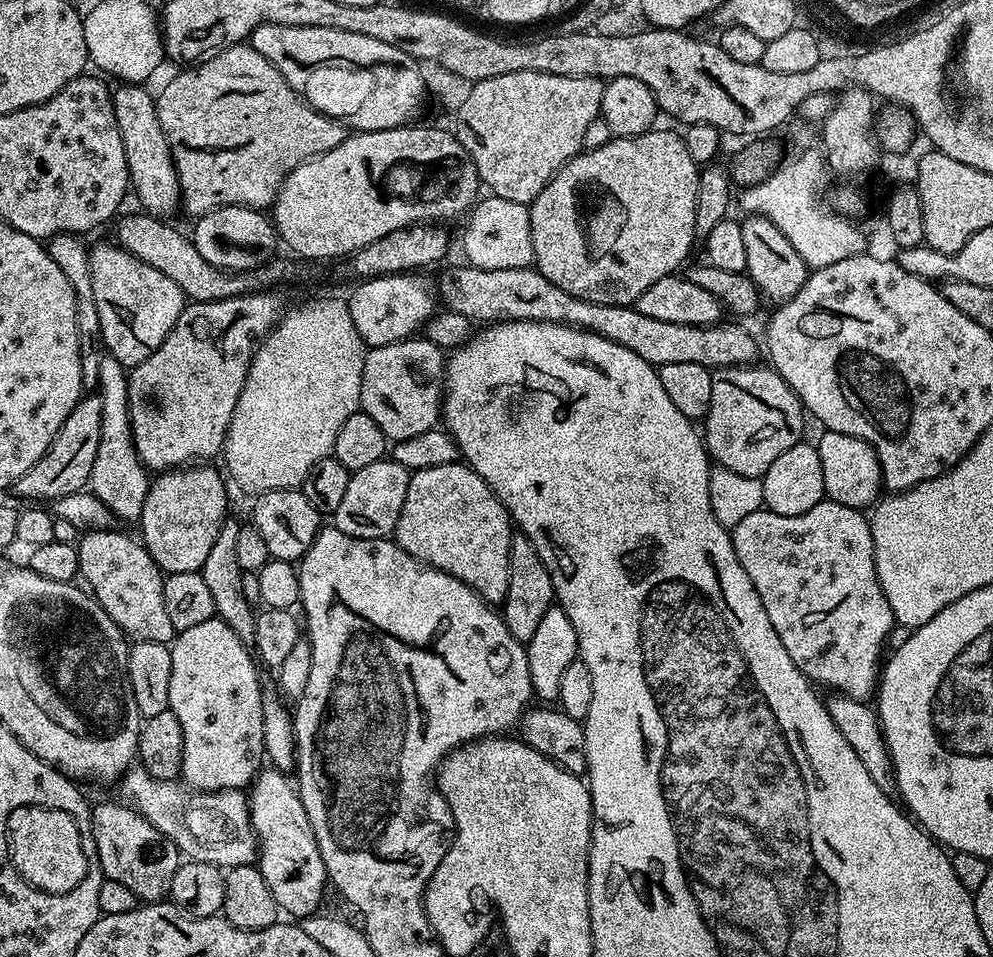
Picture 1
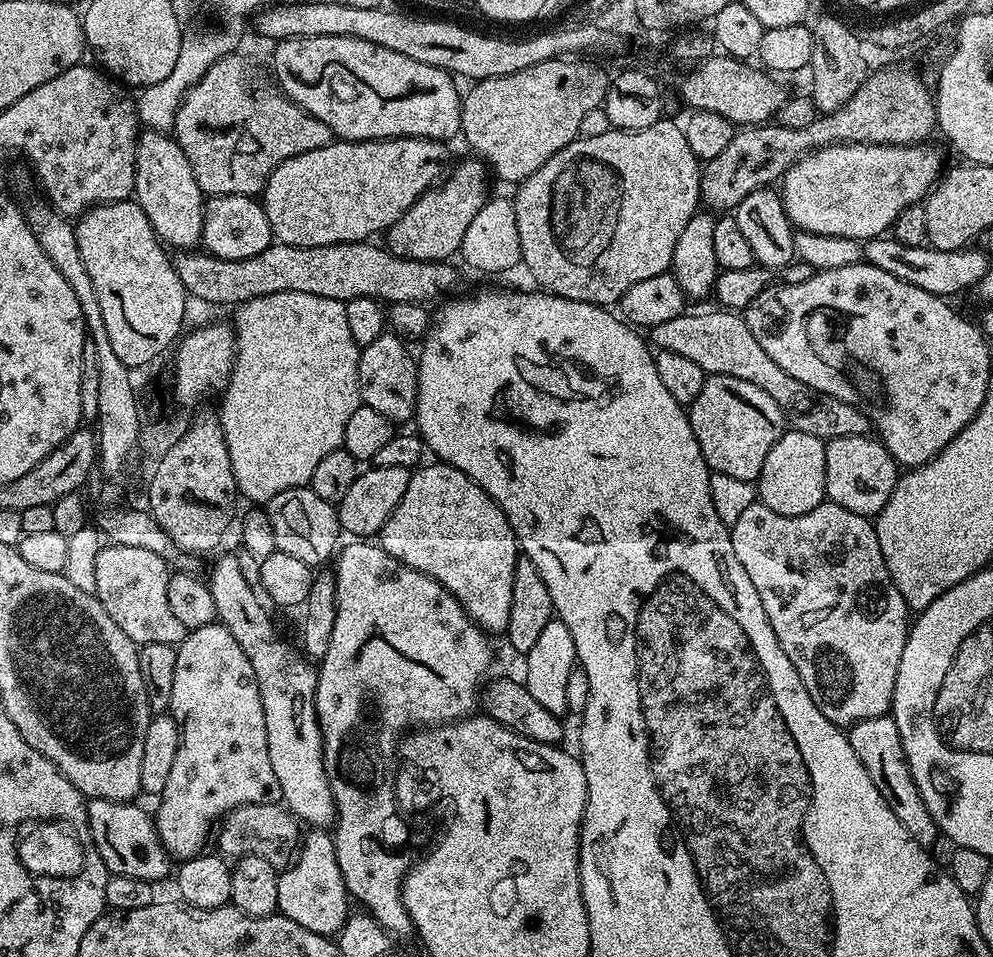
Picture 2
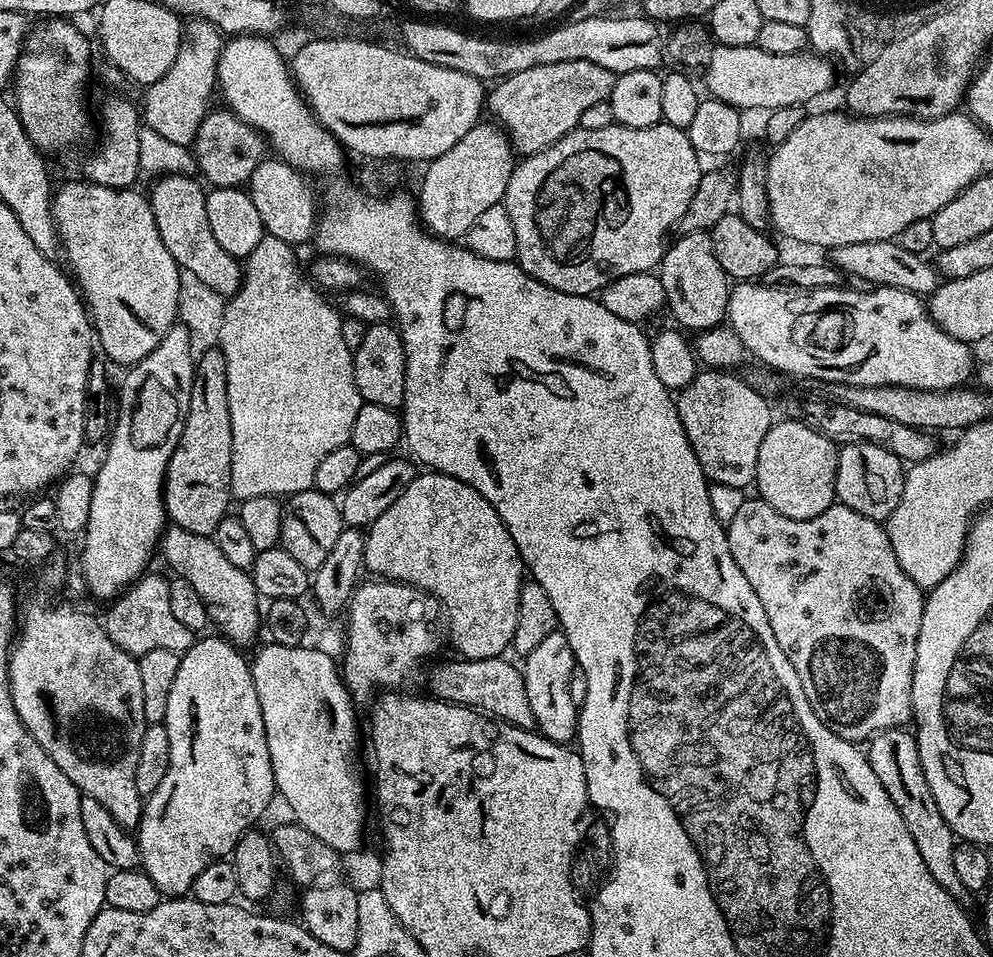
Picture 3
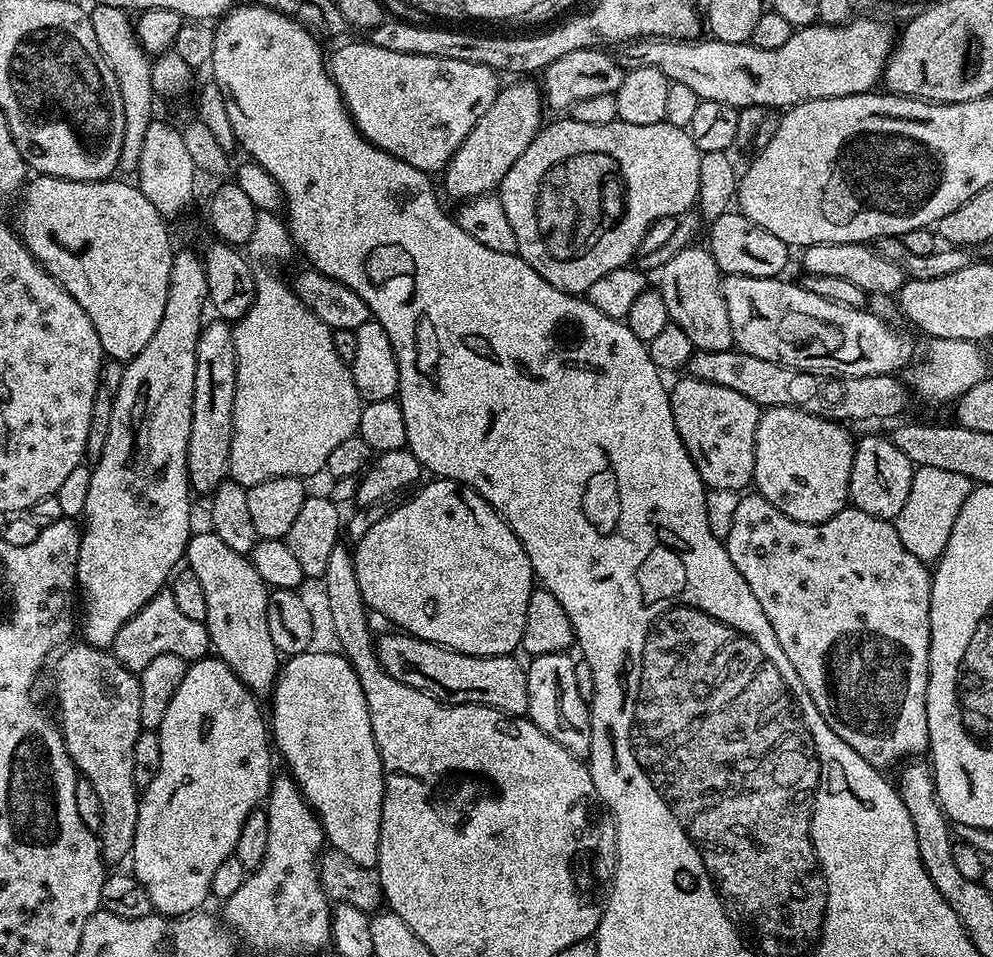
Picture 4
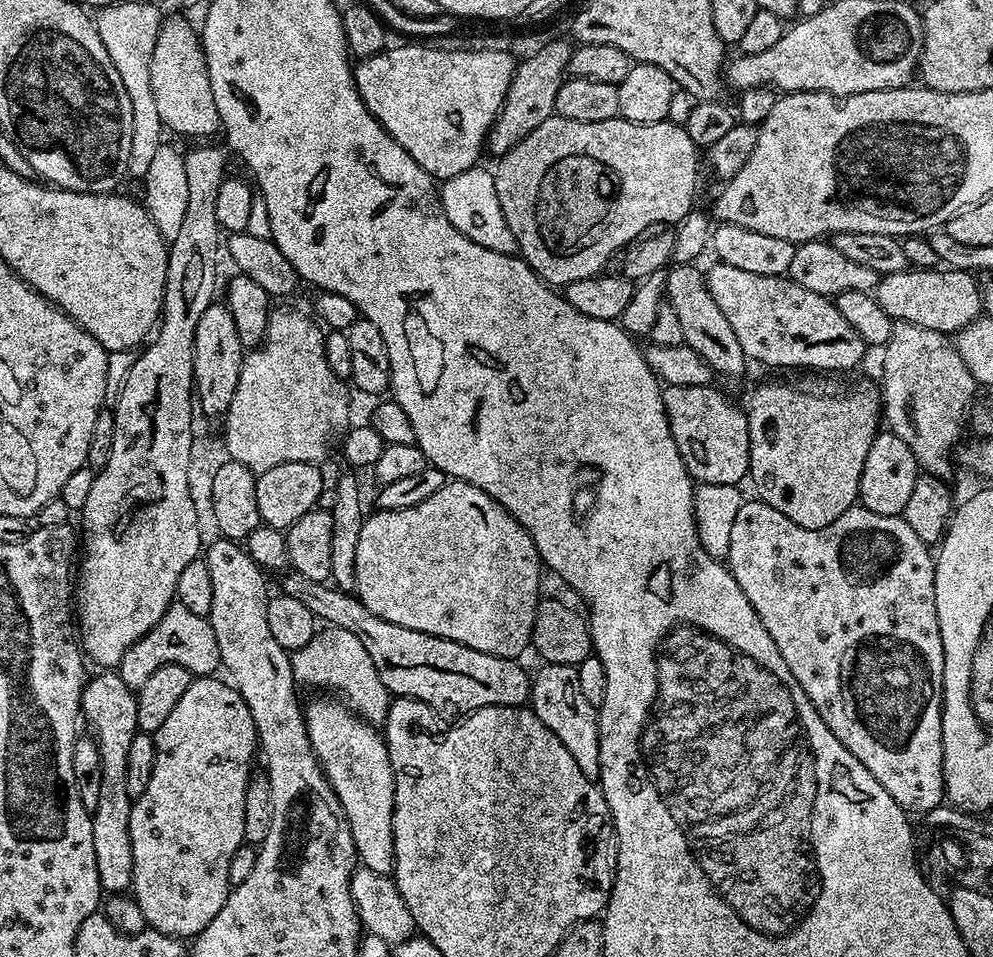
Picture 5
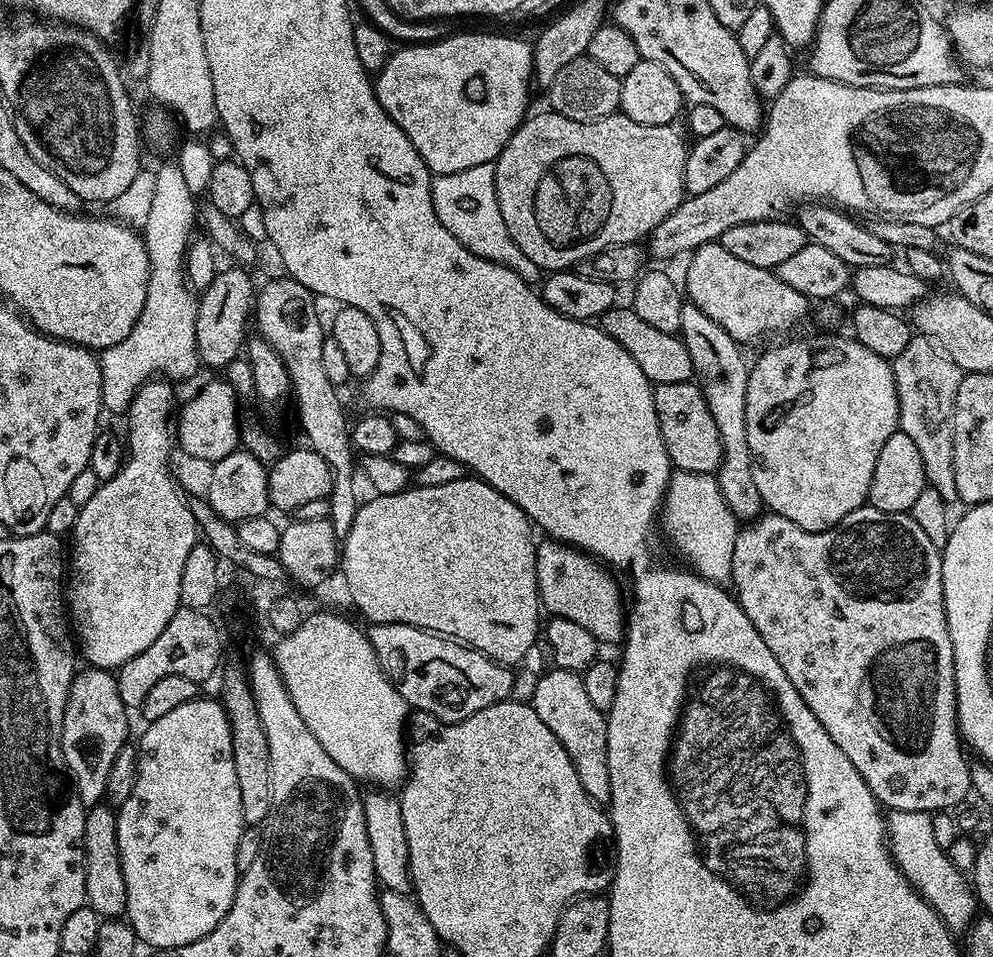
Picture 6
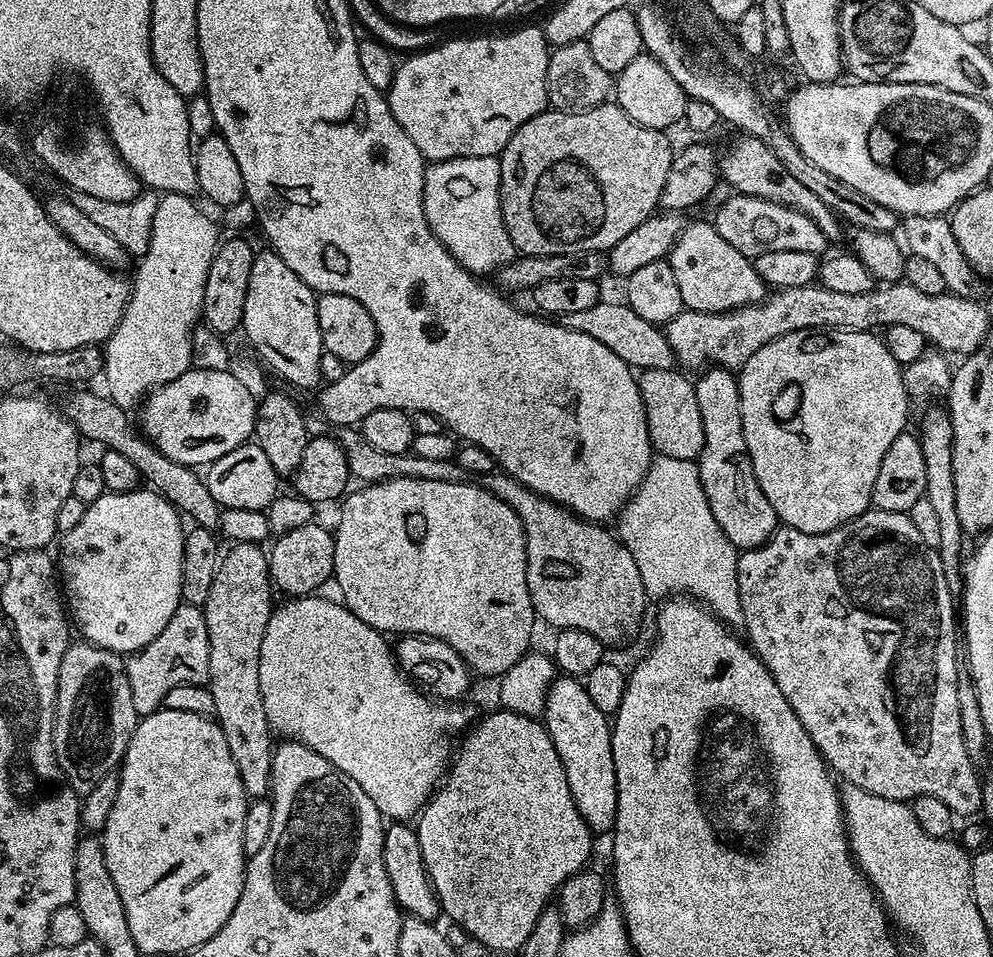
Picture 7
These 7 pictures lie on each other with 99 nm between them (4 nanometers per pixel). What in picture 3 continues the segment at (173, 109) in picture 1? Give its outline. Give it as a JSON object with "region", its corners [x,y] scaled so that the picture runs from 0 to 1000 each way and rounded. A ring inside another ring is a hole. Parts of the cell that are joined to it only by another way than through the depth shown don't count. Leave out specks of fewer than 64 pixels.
{"region":[[[233,115],[210,116],[199,132],[195,162],[197,176],[213,196],[241,196],[249,193],[256,176],[268,163],[268,147],[258,135],[244,127]]]}

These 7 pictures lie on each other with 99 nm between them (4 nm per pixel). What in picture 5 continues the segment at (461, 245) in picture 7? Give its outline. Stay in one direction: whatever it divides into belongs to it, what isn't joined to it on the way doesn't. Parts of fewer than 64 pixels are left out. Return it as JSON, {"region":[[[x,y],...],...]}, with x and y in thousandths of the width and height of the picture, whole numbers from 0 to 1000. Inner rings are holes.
{"region":[[[480,173],[461,182],[457,186],[446,189],[441,196],[443,216],[449,228],[469,249],[481,253],[481,257],[489,257],[493,261],[502,261],[502,265],[521,266],[522,260],[518,245],[514,245],[514,236],[510,236],[510,228],[506,224],[506,215],[502,211],[502,199],[497,194],[497,183],[487,173]]]}

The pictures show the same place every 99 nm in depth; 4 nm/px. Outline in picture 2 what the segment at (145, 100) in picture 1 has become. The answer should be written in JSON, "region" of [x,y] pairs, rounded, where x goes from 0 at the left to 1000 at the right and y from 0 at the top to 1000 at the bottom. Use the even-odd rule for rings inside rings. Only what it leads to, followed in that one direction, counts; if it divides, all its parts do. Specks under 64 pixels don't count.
{"region":[[[145,136],[137,144],[137,172],[135,173],[135,208],[151,228],[151,236],[170,260],[193,261],[202,254],[205,245],[205,215],[207,206],[195,186],[195,178],[183,153],[168,137]]]}

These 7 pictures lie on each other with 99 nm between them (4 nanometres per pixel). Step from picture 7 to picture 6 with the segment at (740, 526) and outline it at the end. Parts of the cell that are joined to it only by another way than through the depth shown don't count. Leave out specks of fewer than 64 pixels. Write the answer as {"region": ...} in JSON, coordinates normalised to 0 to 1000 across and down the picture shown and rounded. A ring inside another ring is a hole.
{"region":[[[695,316],[687,320],[683,350],[689,356],[691,366],[695,366],[695,378],[699,378],[697,392],[711,416],[711,424],[715,424],[719,445],[723,445],[723,458],[727,458],[725,488],[719,494],[727,520],[731,520],[731,529],[735,529],[742,544],[759,543],[766,538],[769,522],[763,516],[763,508],[759,508],[757,475],[751,462],[751,403],[755,380],[749,377],[750,365],[742,359],[738,351],[731,349],[719,332],[707,328],[707,324]]]}

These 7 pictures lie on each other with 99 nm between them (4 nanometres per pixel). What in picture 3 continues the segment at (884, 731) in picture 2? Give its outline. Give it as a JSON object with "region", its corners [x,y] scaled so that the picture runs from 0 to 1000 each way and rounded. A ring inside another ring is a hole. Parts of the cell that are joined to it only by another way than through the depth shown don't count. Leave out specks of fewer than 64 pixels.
{"region":[[[910,761],[886,765],[873,774],[872,789],[880,809],[884,809],[884,817],[888,817],[892,830],[896,830],[896,838],[904,842],[904,851],[908,851],[908,859],[912,859],[912,867],[916,867],[916,876],[920,876],[920,884],[924,884],[924,892],[928,892],[928,901],[933,901],[933,909],[941,913],[941,922],[945,922],[945,926],[956,932],[968,947],[974,946],[977,933],[973,926],[969,926],[961,905],[965,876],[957,867],[953,855],[949,855],[949,846],[945,846],[941,830],[937,830],[937,821],[933,818],[933,809],[924,792],[921,768]]]}

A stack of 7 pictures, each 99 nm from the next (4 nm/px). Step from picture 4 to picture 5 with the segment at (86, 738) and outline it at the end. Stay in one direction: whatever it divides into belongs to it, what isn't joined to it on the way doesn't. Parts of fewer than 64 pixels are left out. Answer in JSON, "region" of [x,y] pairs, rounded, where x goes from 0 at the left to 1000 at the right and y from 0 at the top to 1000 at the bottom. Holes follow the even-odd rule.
{"region":[[[105,700],[88,712],[81,729],[84,751],[93,755],[92,772],[97,774],[101,789],[103,817],[99,825],[99,842],[93,850],[95,867],[95,901],[99,905],[99,922],[109,934],[125,934],[133,927],[135,888],[131,888],[131,846],[135,835],[127,830],[127,800],[131,790],[131,775],[137,766],[137,723],[123,713],[113,700]]]}

